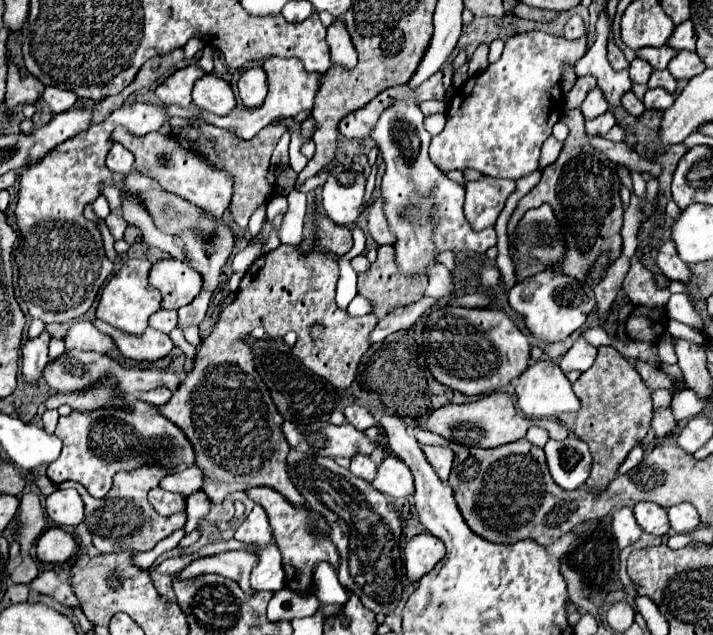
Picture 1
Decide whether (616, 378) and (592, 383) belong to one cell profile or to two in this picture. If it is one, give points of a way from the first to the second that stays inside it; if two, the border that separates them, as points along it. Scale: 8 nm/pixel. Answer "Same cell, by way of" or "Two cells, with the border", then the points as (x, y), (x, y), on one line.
Same cell, by way of (604, 384)

